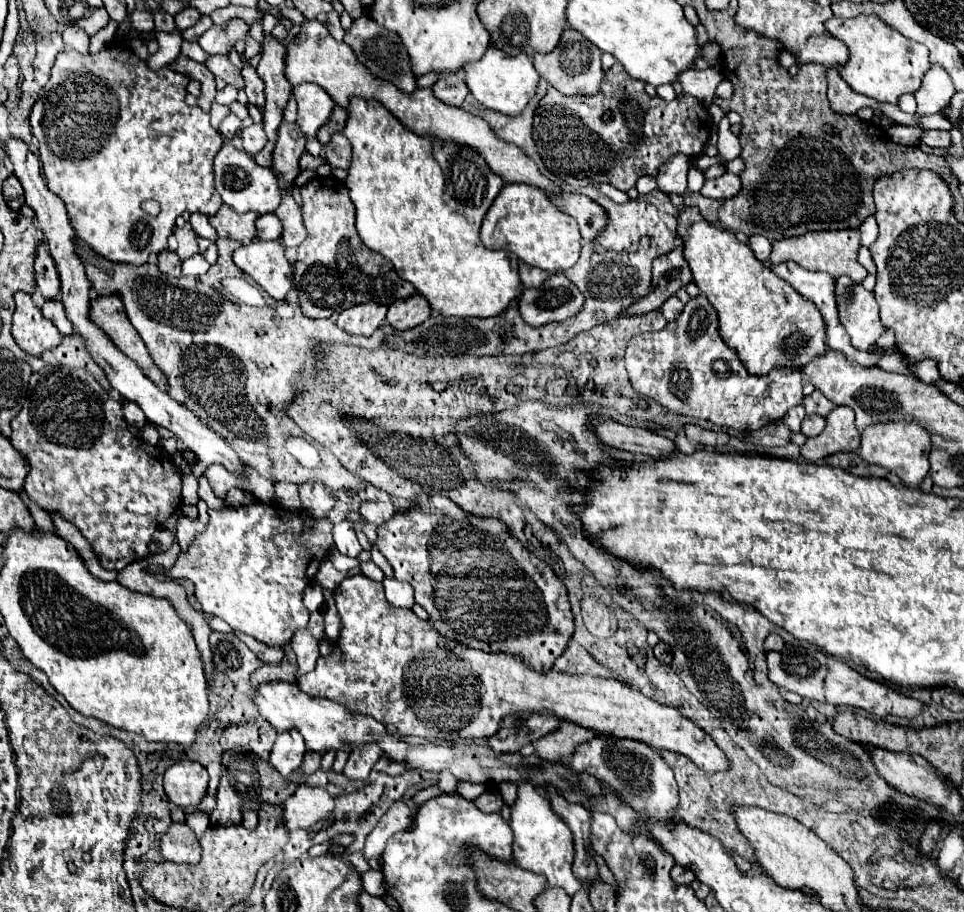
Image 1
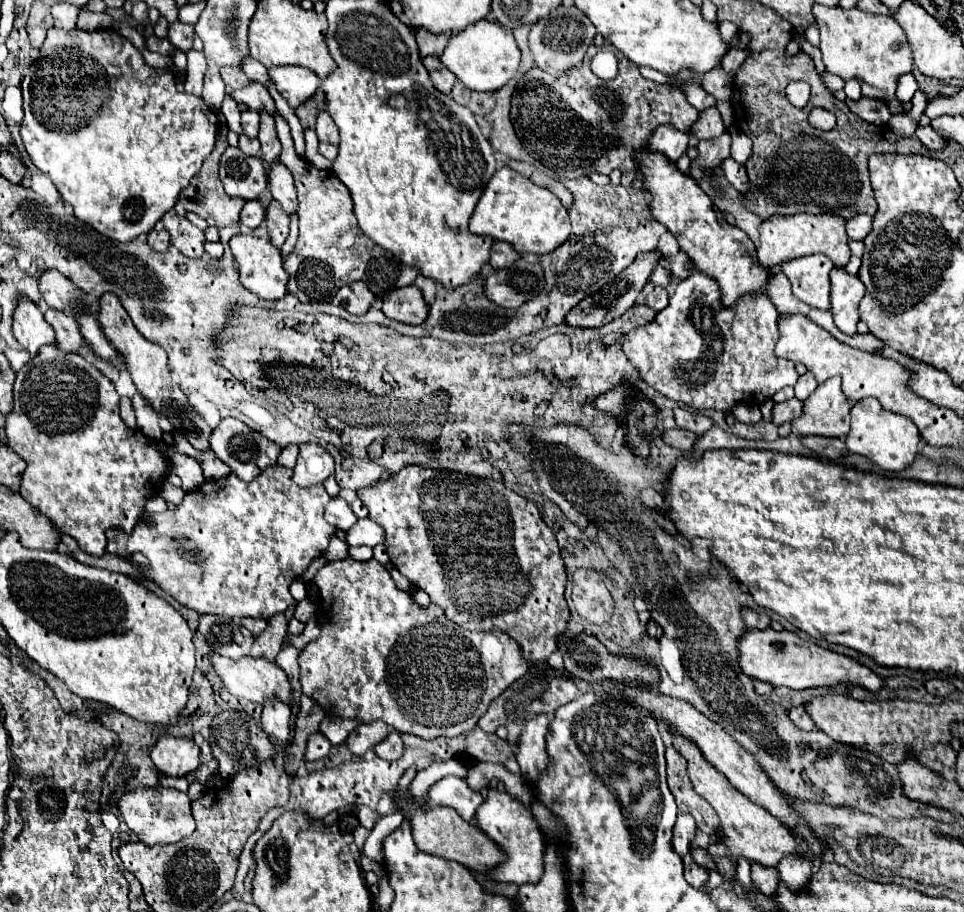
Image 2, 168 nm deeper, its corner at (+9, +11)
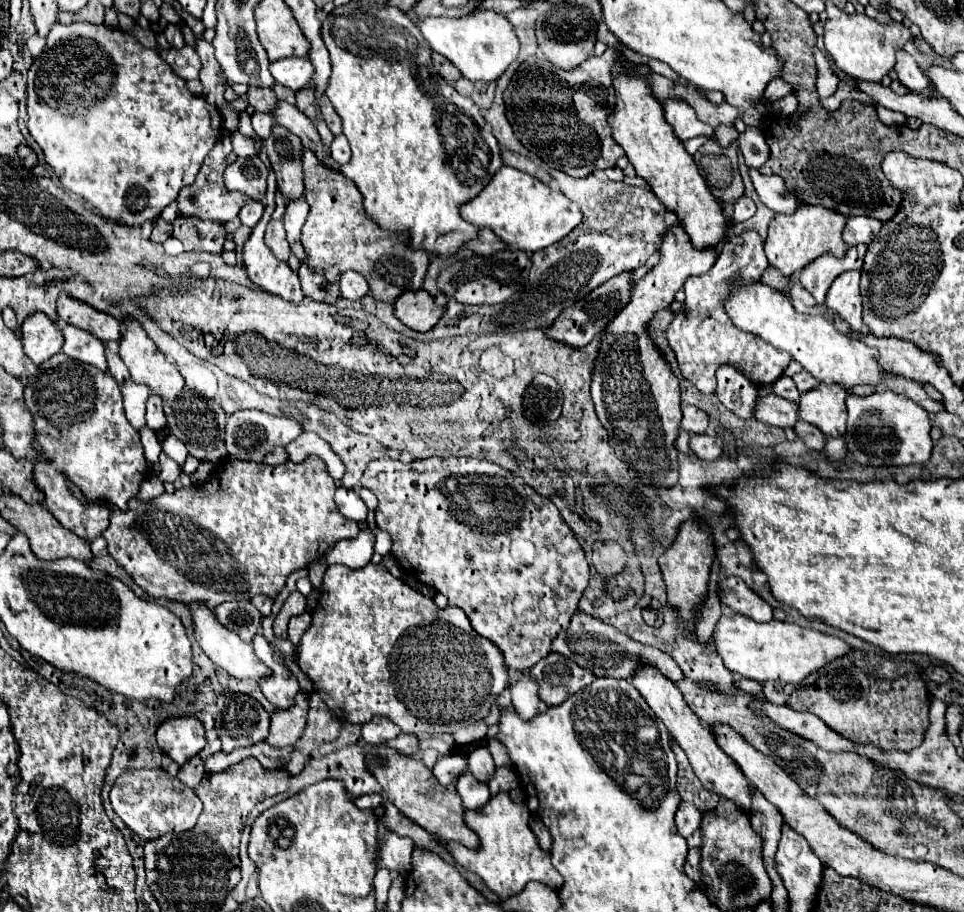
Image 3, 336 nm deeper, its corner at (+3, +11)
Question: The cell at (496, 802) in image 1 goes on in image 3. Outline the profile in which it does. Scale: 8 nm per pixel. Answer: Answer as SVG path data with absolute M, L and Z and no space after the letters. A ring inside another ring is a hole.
M476 746L470 752L470 756L468 756L468 770L476 778L480 778L482 782L488 782L494 776L496 766L494 766L494 760L492 760L492 756L490 756L486 746Z

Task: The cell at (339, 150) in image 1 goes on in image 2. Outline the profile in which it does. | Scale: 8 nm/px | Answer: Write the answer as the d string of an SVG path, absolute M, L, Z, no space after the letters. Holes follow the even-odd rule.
M320 112L316 118L316 134L320 142L328 142L328 144L338 144L340 136L338 136L338 126L334 124L334 120L330 118L328 112Z

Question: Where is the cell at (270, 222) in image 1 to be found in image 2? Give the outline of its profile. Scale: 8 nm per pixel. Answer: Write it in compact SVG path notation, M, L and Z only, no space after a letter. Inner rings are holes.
M250 200L242 208L240 224L246 228L258 228L264 222L264 216L266 216L266 208L258 200Z

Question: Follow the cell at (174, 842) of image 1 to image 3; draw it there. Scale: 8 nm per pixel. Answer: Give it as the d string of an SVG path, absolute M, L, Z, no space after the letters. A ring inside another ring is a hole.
M142 768L118 776L118 780L110 790L110 802L116 814L124 820L124 824L134 834L146 840L160 838L168 832L190 830L202 812L202 802L196 796L196 792L184 786L178 778L170 776L164 768L156 768L156 770Z

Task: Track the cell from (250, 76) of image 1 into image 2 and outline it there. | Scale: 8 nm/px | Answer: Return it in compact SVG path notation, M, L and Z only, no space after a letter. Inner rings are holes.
M250 80L248 86L244 86L244 88L240 88L240 90L234 90L234 92L232 92L232 98L234 98L236 102L244 102L250 110L256 110L256 112L258 112L258 110L268 110L270 114L276 112L274 100L272 100L272 96L268 94L266 86L260 84L260 82L256 82L256 80Z

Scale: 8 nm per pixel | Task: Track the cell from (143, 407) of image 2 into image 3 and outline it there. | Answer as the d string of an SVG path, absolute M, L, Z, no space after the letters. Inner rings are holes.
M152 394L146 402L146 426L154 432L158 432L158 430L162 430L164 426L167 426L162 398L156 396L156 394Z

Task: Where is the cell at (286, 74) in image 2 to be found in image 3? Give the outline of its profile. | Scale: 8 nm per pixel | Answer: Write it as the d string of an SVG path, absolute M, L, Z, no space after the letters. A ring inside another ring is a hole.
M284 58L270 62L270 72L274 80L286 88L292 88L298 92L300 88L306 88L312 78L312 64L306 58Z

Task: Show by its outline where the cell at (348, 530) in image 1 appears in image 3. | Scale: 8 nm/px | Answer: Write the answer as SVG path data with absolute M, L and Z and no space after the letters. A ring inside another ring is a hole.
M338 488L336 490L336 506L338 510L346 516L346 518L352 518L356 522L362 522L366 520L366 504L362 502L362 498L354 492L354 490L348 490L348 488Z

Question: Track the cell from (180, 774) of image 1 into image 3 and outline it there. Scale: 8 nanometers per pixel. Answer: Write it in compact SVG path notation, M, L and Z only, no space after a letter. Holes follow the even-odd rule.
M170 716L158 726L158 746L178 764L196 756L204 744L204 726L196 716Z

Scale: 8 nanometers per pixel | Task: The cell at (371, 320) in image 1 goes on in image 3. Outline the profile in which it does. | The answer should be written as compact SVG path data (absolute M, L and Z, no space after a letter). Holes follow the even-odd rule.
M346 270L340 276L340 294L348 300L360 300L368 294L368 284L364 282L364 278L360 278L360 274Z

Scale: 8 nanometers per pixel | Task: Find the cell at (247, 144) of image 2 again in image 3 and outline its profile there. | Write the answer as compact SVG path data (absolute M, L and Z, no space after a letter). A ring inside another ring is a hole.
M240 132L232 134L232 148L234 148L236 156L252 156L254 154L252 138L248 138L248 136L240 134Z

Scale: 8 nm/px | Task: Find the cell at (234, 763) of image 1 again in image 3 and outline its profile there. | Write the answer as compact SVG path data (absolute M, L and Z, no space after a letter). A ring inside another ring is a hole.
M224 692L218 696L216 706L216 732L224 752L256 744L268 736L270 714L254 698Z

